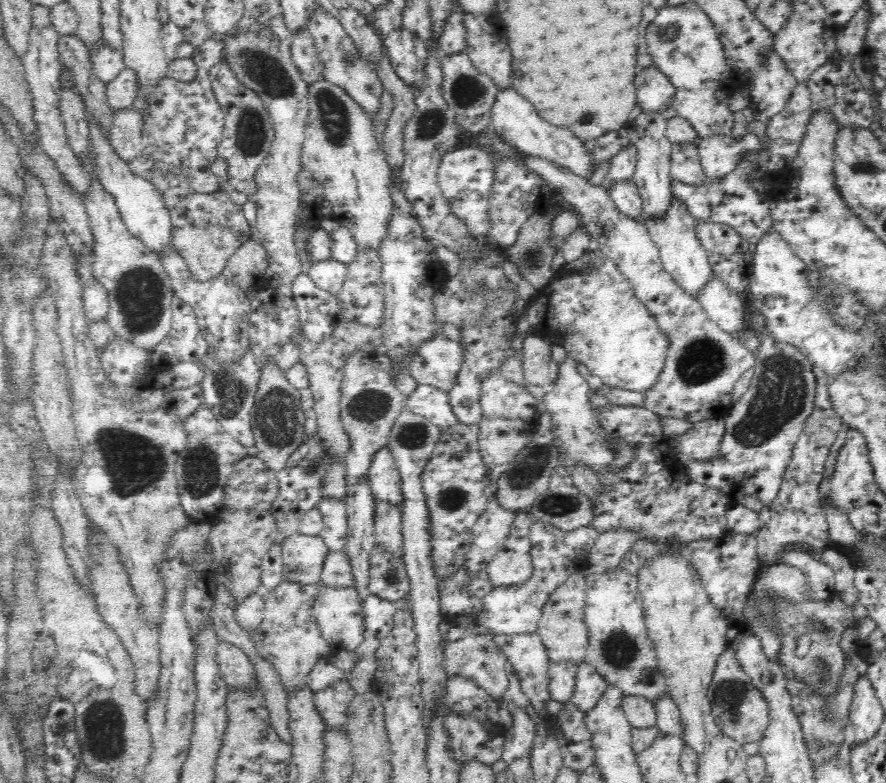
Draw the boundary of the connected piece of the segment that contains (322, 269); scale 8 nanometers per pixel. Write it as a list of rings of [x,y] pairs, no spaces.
[[[330,259],[312,263],[306,273],[318,288],[331,292],[336,297],[342,290],[347,265]]]

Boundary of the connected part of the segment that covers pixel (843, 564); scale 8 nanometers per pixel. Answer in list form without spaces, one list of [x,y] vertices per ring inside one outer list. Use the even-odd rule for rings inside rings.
[[[833,546],[822,552],[820,560],[834,569],[837,596],[853,607],[859,600],[860,594],[854,582],[855,570],[848,556]]]

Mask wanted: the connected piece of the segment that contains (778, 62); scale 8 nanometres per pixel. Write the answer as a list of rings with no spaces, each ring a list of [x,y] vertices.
[[[772,50],[759,71],[751,78],[749,106],[755,119],[768,125],[772,116],[786,108],[797,84],[794,75],[782,62],[782,57]]]

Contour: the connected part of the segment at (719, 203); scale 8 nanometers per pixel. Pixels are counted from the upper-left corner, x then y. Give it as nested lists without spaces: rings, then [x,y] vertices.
[[[758,151],[748,152],[744,160],[738,164],[734,171],[729,174],[716,185],[694,186],[683,184],[680,181],[673,180],[672,193],[678,197],[686,207],[688,212],[697,221],[714,221],[720,224],[727,224],[746,241],[748,244],[757,244],[762,235],[773,228],[773,220],[769,209],[770,196],[760,194],[758,190],[752,186],[750,174],[754,172],[757,165]]]

